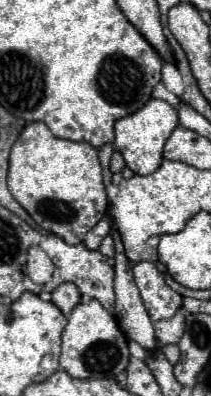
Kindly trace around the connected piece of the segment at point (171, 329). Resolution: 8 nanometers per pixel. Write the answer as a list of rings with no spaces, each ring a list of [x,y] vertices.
[[[181,311],[177,315],[173,315],[173,319],[163,319],[163,321],[155,323],[155,337],[163,345],[179,343],[183,331],[185,331],[185,315]]]

